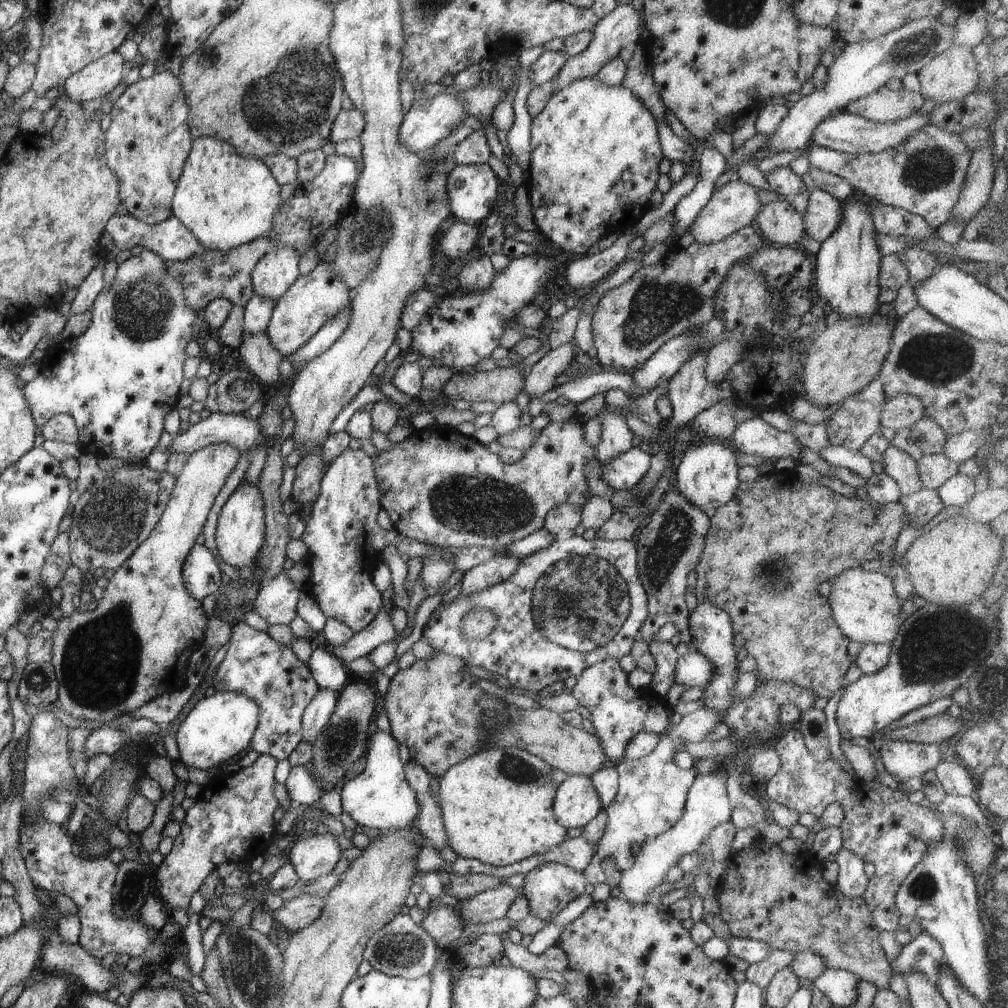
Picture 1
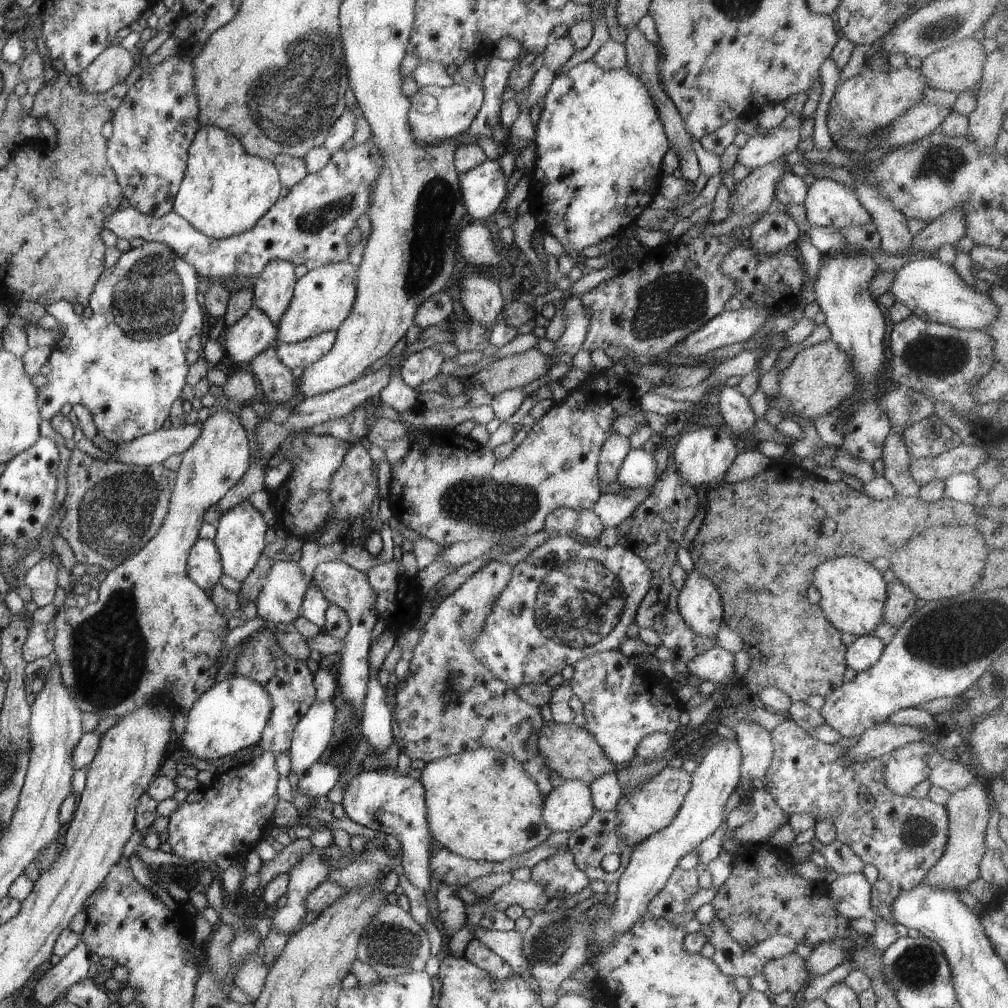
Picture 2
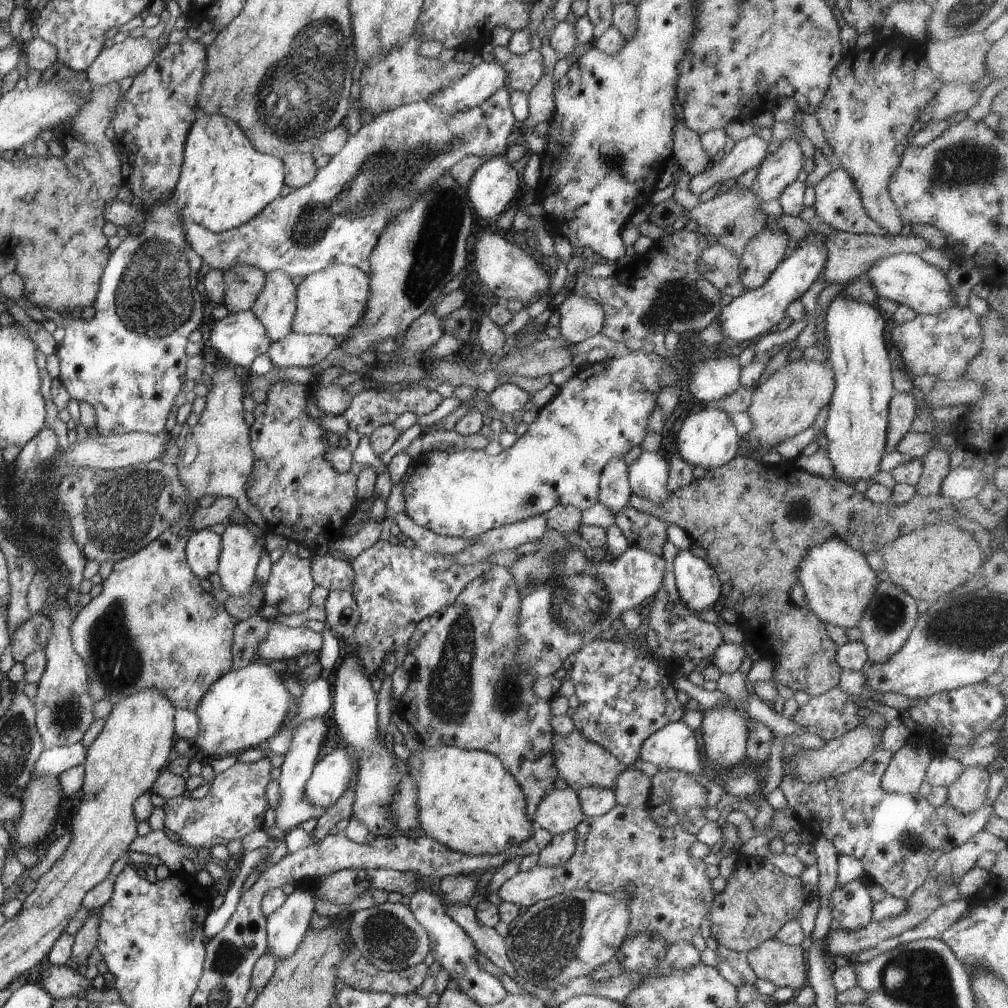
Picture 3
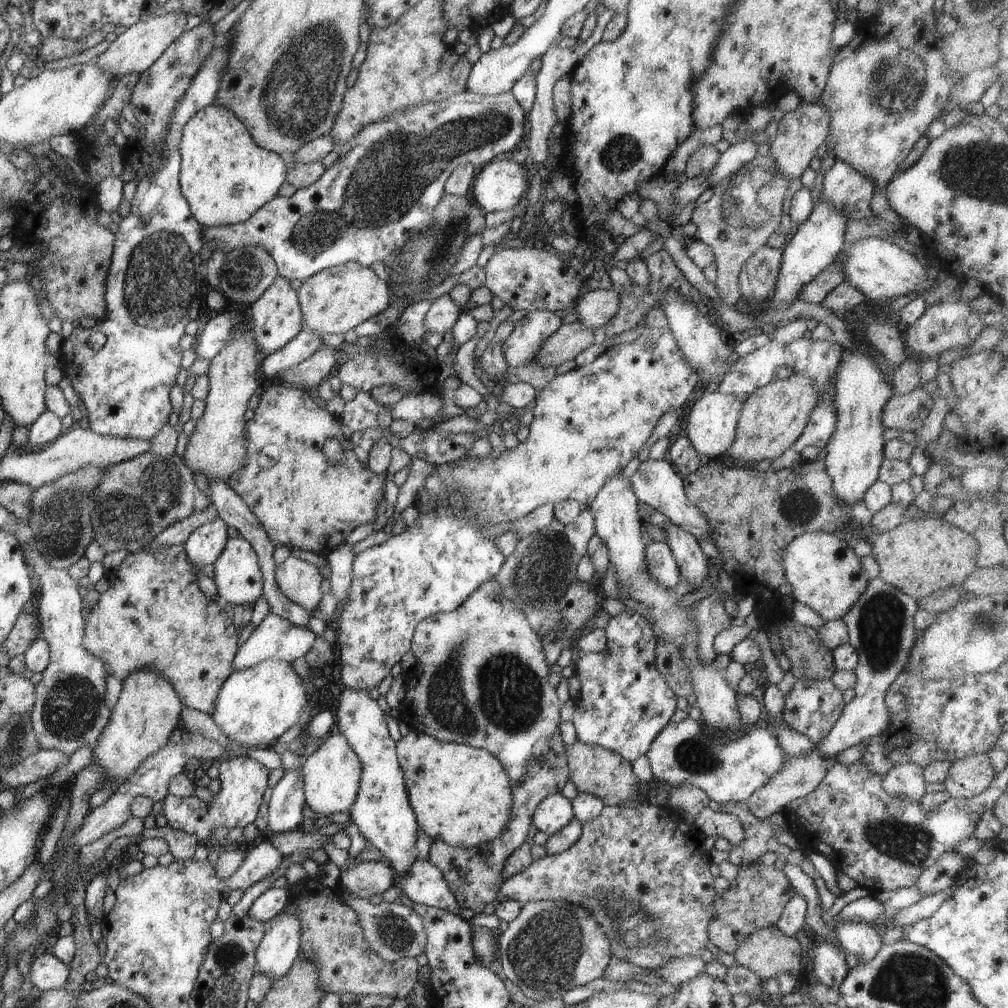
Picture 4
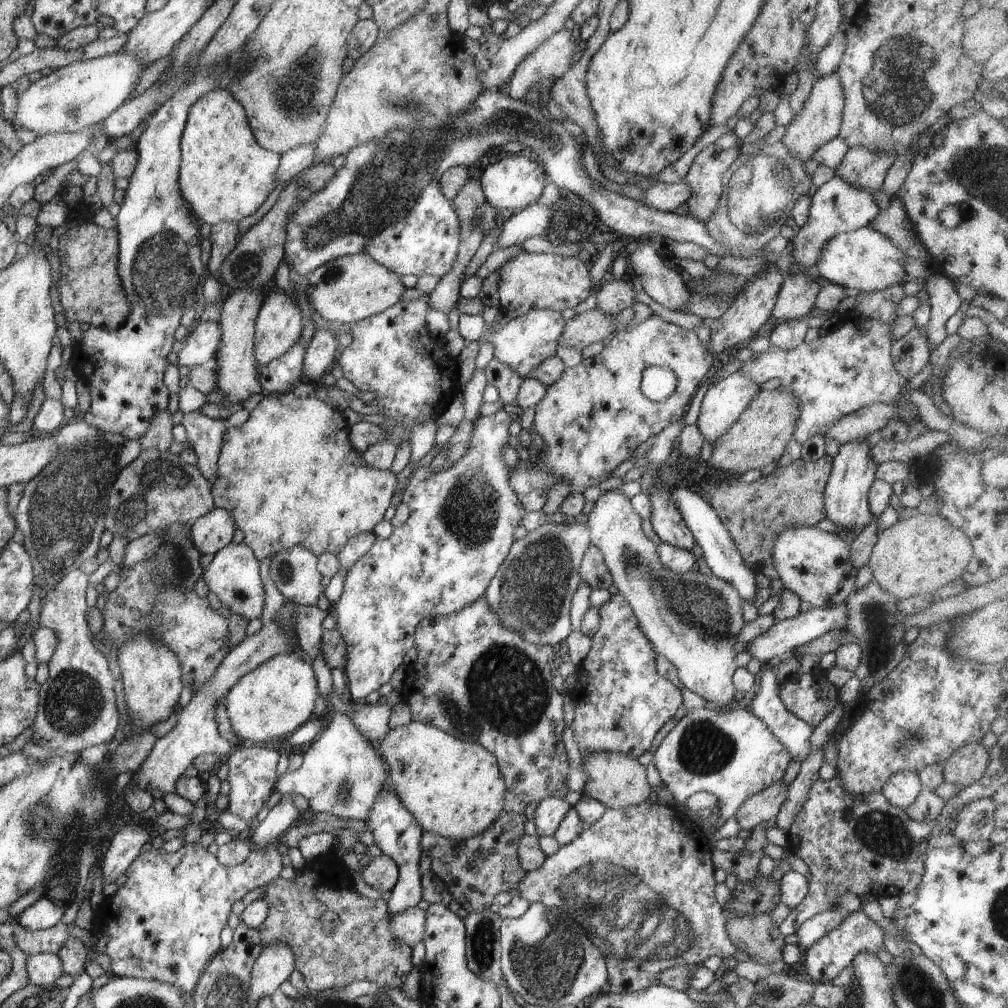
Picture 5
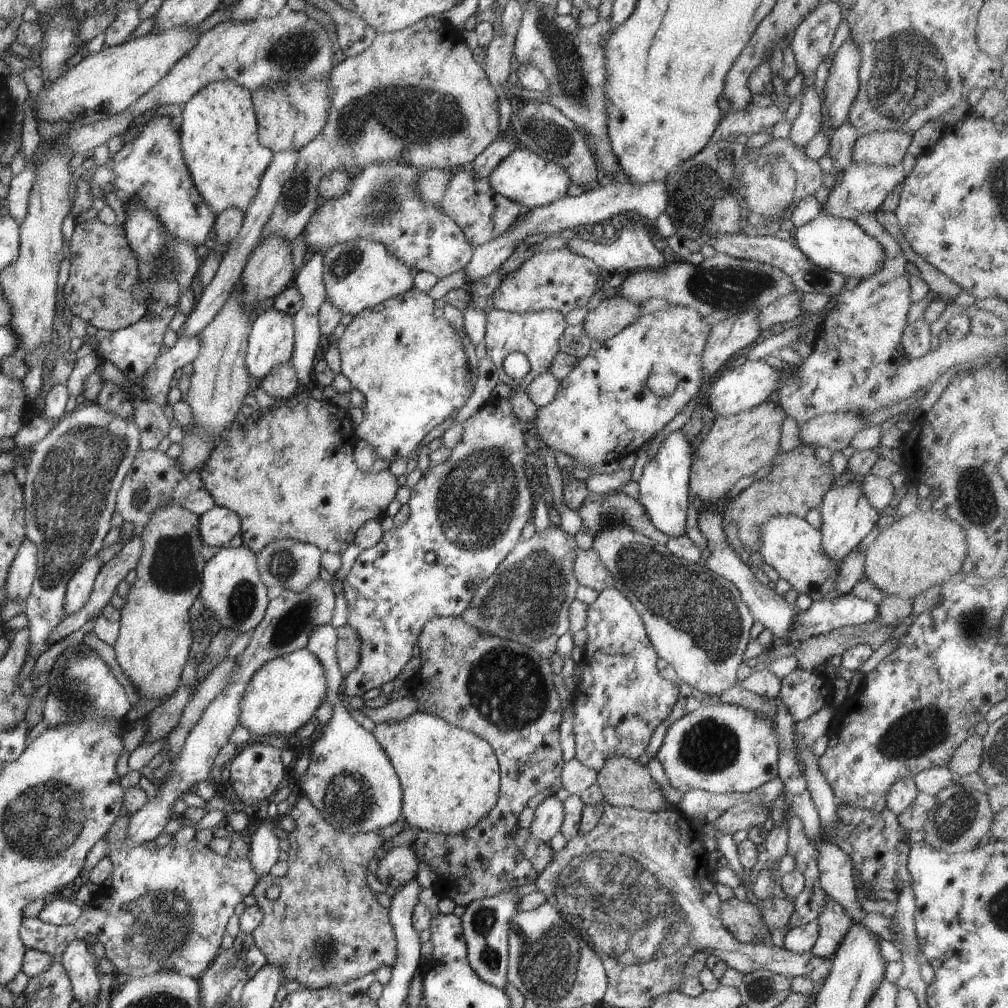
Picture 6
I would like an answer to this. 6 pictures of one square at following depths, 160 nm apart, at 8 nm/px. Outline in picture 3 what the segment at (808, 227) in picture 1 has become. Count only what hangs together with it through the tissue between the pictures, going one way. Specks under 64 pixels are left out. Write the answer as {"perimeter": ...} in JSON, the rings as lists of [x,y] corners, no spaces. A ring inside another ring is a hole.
{"perimeter":[[[844,167],[832,169],[816,186],[816,201],[813,204],[815,214],[818,218],[835,231],[848,231],[849,233],[861,235],[888,235],[885,229],[876,224],[864,210],[861,203],[860,193],[857,191],[851,176]]]}

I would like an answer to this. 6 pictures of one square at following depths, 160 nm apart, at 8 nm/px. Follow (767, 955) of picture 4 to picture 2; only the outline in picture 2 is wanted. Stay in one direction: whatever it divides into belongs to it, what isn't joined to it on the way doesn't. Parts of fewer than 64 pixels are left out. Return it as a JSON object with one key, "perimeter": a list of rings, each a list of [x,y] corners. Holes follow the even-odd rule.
{"perimeter":[[[793,951],[764,963],[762,976],[769,985],[770,995],[776,996],[781,992],[799,994],[807,986],[811,975],[806,972],[806,960]]]}

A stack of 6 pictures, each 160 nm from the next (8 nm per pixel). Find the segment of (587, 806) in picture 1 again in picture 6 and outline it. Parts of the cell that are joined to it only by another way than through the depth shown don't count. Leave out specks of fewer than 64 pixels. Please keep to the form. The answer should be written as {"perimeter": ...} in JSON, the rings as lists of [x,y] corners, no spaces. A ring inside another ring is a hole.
{"perimeter":[[[551,795],[536,806],[529,832],[539,842],[548,843],[560,833],[564,818],[563,802],[556,795]]]}

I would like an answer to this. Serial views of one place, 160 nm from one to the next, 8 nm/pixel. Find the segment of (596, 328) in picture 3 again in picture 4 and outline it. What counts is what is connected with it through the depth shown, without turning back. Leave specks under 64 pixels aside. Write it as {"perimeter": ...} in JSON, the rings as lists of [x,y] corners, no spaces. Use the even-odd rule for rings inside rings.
{"perimeter":[[[585,289],[572,307],[577,314],[577,320],[583,327],[592,329],[604,326],[616,314],[619,308],[619,294],[616,290],[597,291]]]}

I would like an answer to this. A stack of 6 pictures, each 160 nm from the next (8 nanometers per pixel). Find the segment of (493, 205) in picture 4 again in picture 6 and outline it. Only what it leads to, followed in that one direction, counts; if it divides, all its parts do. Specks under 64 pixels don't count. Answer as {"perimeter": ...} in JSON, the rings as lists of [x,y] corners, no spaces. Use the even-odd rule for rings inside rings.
{"perimeter":[[[516,146],[515,150],[496,166],[488,180],[496,195],[504,196],[526,209],[542,207],[565,197],[572,184],[568,174],[560,166],[521,146]]]}

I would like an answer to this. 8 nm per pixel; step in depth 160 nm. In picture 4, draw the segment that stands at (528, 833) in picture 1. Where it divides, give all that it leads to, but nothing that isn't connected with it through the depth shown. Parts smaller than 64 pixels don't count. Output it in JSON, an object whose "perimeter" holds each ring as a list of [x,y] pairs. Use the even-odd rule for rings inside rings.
{"perimeter":[[[412,730],[396,743],[396,750],[400,766],[403,770],[410,806],[416,815],[419,828],[424,830],[424,832],[428,834],[433,841],[442,841],[453,847],[470,848],[478,847],[479,844],[493,841],[501,835],[501,832],[507,827],[512,814],[513,798],[511,780],[509,779],[509,774],[506,772],[505,768],[491,752],[488,752],[486,749],[477,749],[470,745],[439,741],[433,736]]]}

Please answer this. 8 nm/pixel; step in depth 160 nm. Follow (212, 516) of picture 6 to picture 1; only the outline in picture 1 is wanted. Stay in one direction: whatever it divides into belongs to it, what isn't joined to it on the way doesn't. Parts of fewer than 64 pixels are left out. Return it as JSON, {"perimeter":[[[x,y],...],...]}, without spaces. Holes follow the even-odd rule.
{"perimeter":[[[204,545],[192,547],[183,568],[183,580],[197,601],[210,601],[222,589],[222,571],[214,554]]]}

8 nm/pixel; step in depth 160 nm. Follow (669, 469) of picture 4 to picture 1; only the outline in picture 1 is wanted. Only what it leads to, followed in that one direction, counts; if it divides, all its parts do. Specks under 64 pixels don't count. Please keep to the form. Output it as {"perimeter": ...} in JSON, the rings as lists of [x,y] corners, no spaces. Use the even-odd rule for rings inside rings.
{"perimeter":[[[646,446],[629,448],[613,461],[603,464],[602,477],[612,491],[628,491],[636,487],[650,468],[651,455]]]}

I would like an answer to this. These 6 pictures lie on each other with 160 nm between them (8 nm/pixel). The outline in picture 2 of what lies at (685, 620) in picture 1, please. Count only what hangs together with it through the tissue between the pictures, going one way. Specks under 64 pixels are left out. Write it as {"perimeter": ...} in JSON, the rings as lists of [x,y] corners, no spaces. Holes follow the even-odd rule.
{"perimeter":[[[668,466],[655,482],[650,496],[630,516],[632,519],[630,532],[618,540],[620,546],[631,549],[652,570],[652,586],[637,609],[635,624],[639,628],[652,628],[656,631],[662,646],[670,649],[672,656],[686,664],[718,644],[716,638],[700,636],[692,628],[688,628],[677,606],[679,591],[670,578],[670,570],[677,562],[676,550],[678,546],[686,545],[684,532],[697,516],[699,507],[699,498],[695,489],[684,478],[680,478],[674,466]]]}

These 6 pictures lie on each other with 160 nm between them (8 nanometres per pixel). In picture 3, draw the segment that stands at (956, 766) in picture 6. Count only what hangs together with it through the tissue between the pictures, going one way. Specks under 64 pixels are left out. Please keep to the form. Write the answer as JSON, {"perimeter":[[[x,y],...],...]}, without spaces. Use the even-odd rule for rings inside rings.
{"perimeter":[[[965,767],[964,772],[947,787],[947,804],[963,813],[977,811],[985,804],[990,774],[985,767]]]}

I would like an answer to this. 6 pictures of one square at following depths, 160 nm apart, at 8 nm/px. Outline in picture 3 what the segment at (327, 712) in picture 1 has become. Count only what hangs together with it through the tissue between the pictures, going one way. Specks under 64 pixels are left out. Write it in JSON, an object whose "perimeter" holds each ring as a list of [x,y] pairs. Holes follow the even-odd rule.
{"perimeter":[[[316,717],[305,720],[293,728],[292,740],[288,752],[285,754],[284,762],[280,766],[280,778],[277,780],[281,795],[276,809],[274,829],[278,828],[282,835],[298,827],[305,820],[318,820],[328,809],[304,802],[302,792],[305,792],[306,781],[318,764],[318,752],[322,750],[322,746],[326,742],[328,728],[331,724],[330,717]]]}

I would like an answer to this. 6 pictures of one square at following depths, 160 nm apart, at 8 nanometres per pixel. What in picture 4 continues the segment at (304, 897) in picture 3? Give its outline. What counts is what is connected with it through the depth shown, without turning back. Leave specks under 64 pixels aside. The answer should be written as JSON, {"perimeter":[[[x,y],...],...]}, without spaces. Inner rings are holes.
{"perimeter":[[[282,911],[268,922],[255,952],[256,971],[271,976],[274,981],[284,976],[300,957],[302,929],[295,912]]]}

